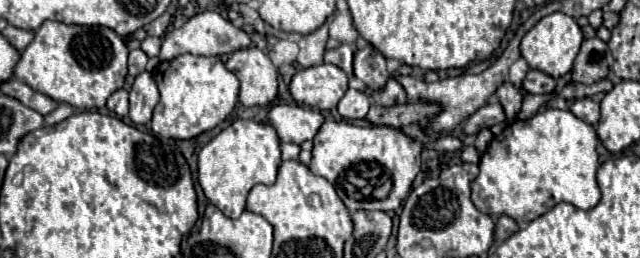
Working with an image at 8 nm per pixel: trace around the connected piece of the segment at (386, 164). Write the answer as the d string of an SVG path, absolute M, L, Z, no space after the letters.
M325 121L319 133L313 137L311 165L315 175L325 177L345 203L349 211L357 209L379 209L393 211L409 195L411 183L421 171L421 149L440 147L444 153L461 149L462 142L451 135L427 143L417 143L407 137L401 129L375 127L375 125L355 125L341 121Z

